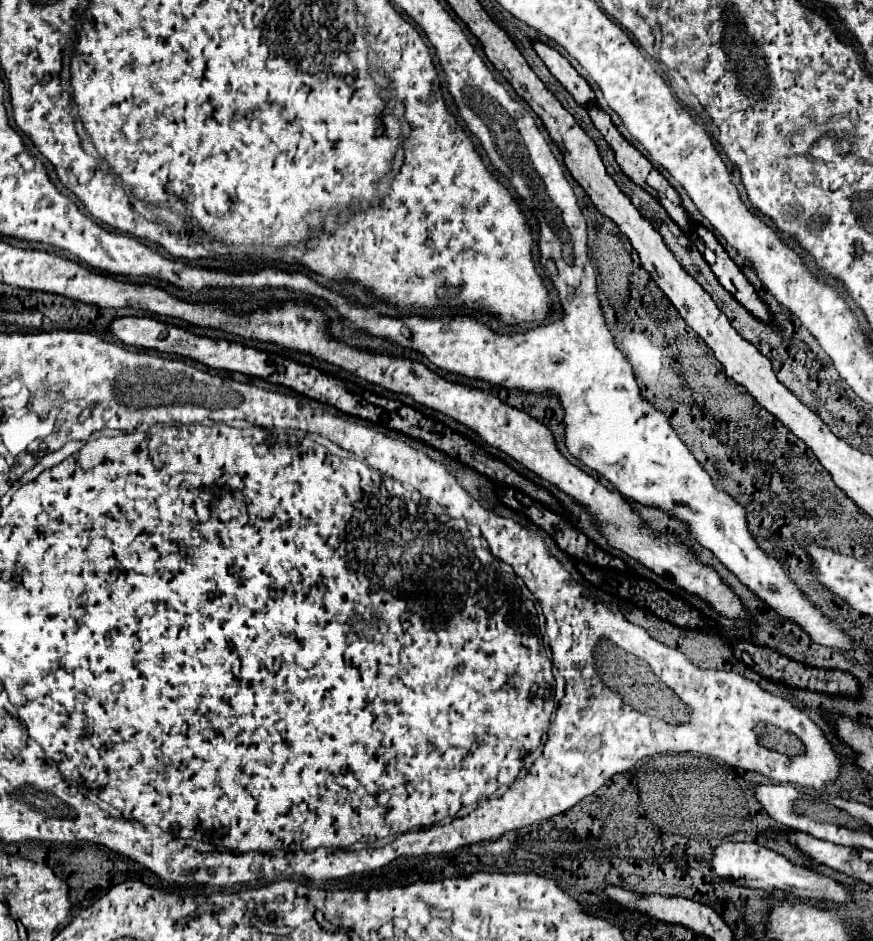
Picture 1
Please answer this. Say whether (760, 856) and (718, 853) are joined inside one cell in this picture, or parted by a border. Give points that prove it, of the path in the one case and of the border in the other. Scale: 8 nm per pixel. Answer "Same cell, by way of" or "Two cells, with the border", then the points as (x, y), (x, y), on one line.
Same cell, by way of (760, 864)

